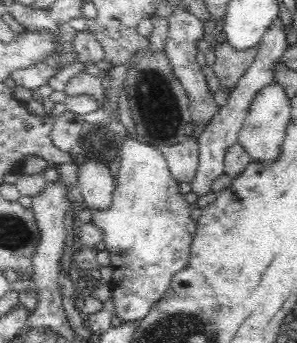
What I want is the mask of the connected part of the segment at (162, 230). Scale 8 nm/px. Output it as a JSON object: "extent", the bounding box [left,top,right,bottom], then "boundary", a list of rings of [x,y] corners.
{"extent":[90,114,197,322],"boundary":[[[112,114],[111,117],[108,129],[114,133],[121,148],[119,175],[113,194],[113,205],[104,212],[94,211],[90,223],[108,246],[109,267],[112,268],[111,299],[115,312],[124,322],[137,322],[146,317],[151,307],[164,297],[174,273],[178,273],[189,263],[197,224],[191,219],[190,204],[184,201],[179,193],[180,184],[172,178],[161,149],[130,138],[122,122]]]}

